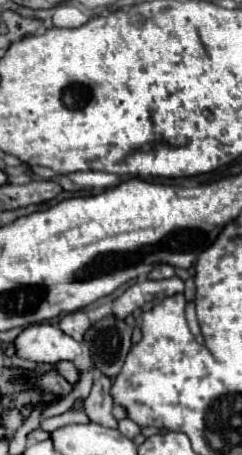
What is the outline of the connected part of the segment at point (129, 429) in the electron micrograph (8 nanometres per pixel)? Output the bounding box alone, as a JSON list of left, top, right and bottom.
[118,419,140,437]

